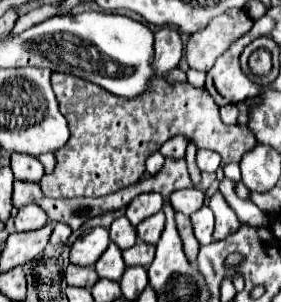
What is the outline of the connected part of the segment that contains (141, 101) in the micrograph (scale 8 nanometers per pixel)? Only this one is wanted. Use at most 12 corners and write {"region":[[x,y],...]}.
{"region":[[52,74],[70,140],[50,198],[136,184],[174,136],[240,162],[258,142],[206,88],[122,98]]}

